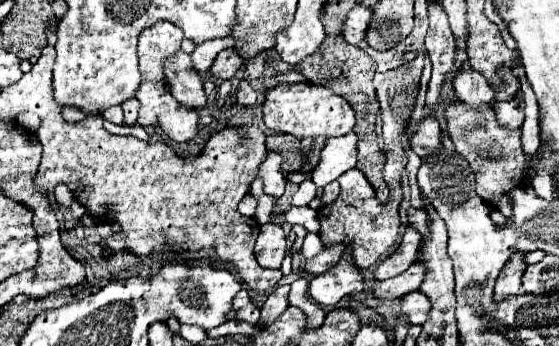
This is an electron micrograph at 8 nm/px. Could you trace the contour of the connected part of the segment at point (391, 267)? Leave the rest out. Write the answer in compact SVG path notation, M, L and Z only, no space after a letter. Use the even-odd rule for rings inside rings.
M408 226L398 250L392 256L388 256L384 262L380 262L380 266L374 272L374 278L388 280L388 278L394 278L394 276L402 274L404 270L408 270L416 260L418 246L420 246L420 232L416 232L412 226Z

